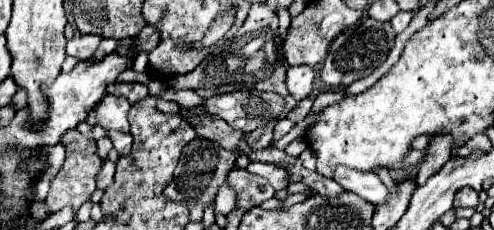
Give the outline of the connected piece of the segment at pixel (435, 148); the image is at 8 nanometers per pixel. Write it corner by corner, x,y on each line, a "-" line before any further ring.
439,134
435,138
431,136
431,142
425,150
423,162
417,172
417,184
423,186
429,176
439,172
441,166
451,158
451,152
453,152
453,136
447,136
447,134

